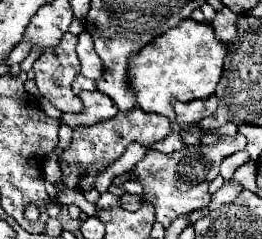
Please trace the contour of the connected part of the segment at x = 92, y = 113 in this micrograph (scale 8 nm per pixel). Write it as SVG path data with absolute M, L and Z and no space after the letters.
M83 90L81 92L81 100L83 100L83 114L63 114L59 120L71 128L75 126L83 126L83 124L95 124L101 122L105 118L111 118L119 112L119 108L115 106L115 102L111 102L111 98L107 98L107 94L99 92L99 90Z

